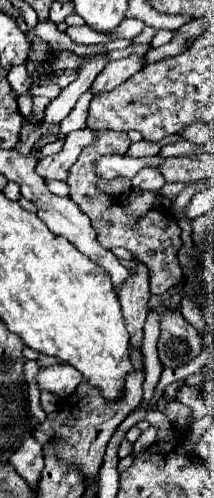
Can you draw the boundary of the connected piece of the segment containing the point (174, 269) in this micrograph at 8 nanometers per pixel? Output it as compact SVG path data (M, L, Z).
M109 129L97 131L95 141L83 149L83 153L77 157L77 161L69 169L69 189L71 189L69 195L79 205L79 209L85 215L89 215L89 219L93 219L93 229L99 233L103 247L125 247L141 263L149 265L149 273L151 273L151 287L149 289L153 295L161 295L161 293L169 291L171 287L175 287L177 283L181 283L181 279L183 279L181 265L177 261L177 251L183 245L181 243L181 229L179 229L177 221L171 219L169 213L161 213L157 209L151 209L141 221L137 221L131 227L129 225L131 219L127 217L125 207L115 203L111 197L107 197L105 193L101 193L95 187L95 181L99 177L93 173L93 159L97 159L101 155L109 155L109 153L125 153L127 149L129 149L127 133L115 133Z

